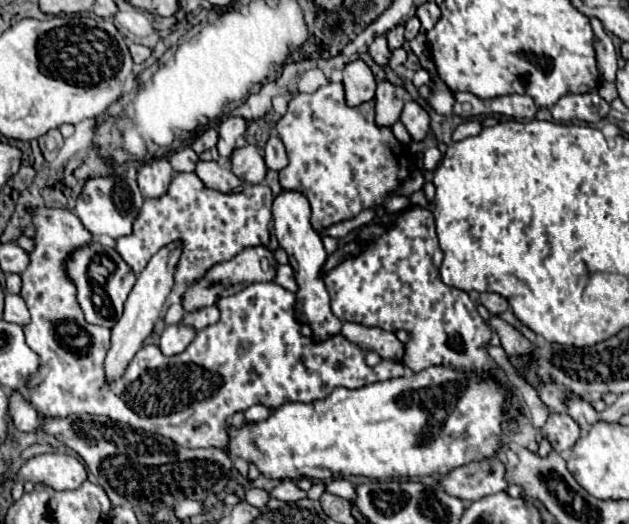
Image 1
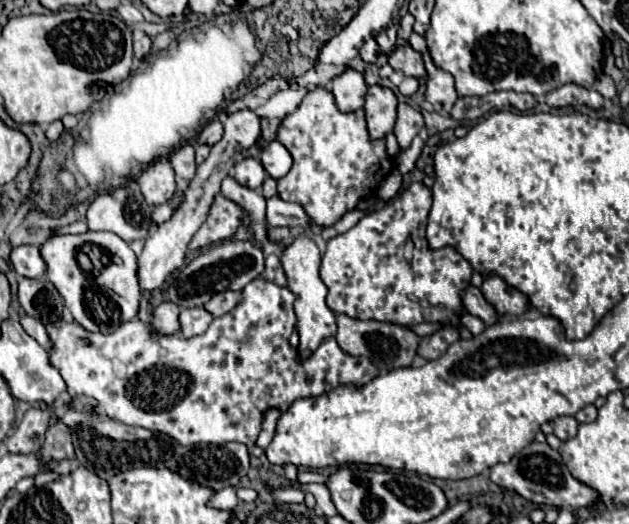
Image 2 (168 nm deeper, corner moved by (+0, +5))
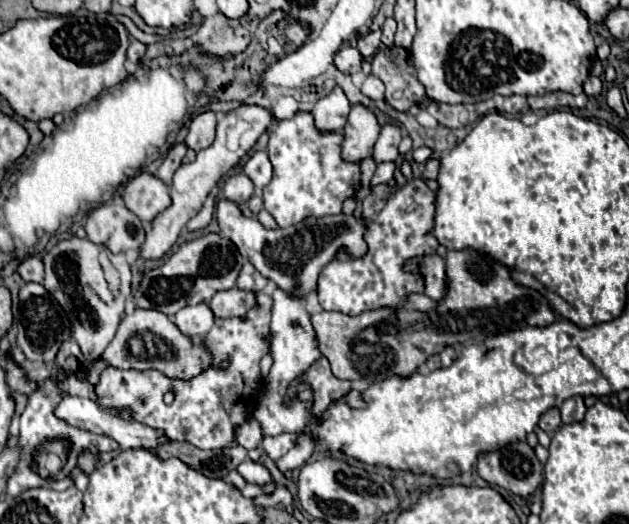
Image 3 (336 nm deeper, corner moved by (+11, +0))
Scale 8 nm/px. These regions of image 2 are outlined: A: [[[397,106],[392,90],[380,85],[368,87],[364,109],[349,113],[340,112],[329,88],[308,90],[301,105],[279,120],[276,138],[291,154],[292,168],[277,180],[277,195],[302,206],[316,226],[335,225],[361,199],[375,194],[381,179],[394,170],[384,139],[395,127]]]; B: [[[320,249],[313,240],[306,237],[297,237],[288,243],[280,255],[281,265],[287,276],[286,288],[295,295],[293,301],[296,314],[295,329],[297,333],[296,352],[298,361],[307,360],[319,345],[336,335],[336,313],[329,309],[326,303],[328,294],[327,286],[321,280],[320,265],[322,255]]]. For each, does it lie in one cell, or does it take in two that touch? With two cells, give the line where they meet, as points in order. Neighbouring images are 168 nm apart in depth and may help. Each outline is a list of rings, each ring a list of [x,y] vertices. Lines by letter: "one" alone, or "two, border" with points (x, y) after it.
A: two, border (364, 109), (365, 127), (368, 135), (372, 139), (383, 139)
B: one

